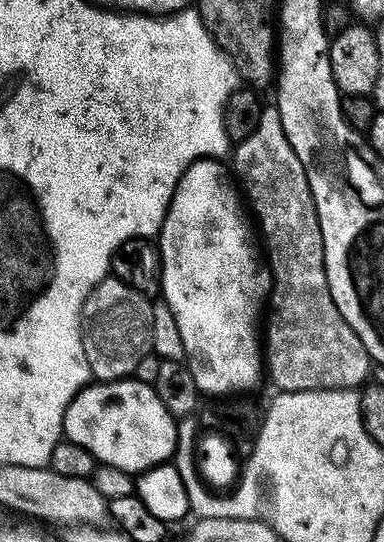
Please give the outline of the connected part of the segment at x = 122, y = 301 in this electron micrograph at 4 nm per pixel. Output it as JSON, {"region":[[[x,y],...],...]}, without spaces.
{"region":[[[102,278],[89,292],[83,305],[81,325],[85,360],[89,360],[92,379],[100,382],[117,382],[130,378],[138,362],[152,353],[153,308],[148,295],[137,292],[120,278]]]}

